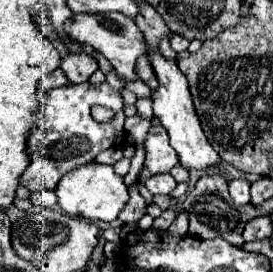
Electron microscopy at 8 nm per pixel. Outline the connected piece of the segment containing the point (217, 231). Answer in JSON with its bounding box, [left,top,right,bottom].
[183,175,253,245]

